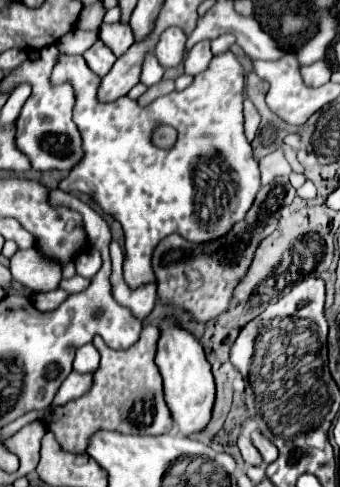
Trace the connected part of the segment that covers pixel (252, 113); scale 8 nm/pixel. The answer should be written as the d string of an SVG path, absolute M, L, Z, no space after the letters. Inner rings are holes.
M250 99L244 101L244 117L246 117L246 127L244 127L246 129L246 137L254 139L256 129L260 125L260 113L258 113L258 109L254 107L254 103Z

